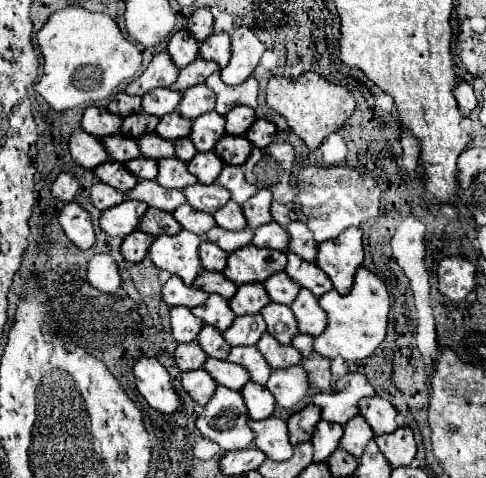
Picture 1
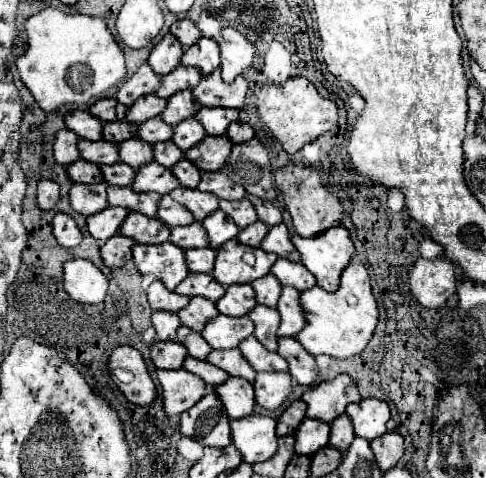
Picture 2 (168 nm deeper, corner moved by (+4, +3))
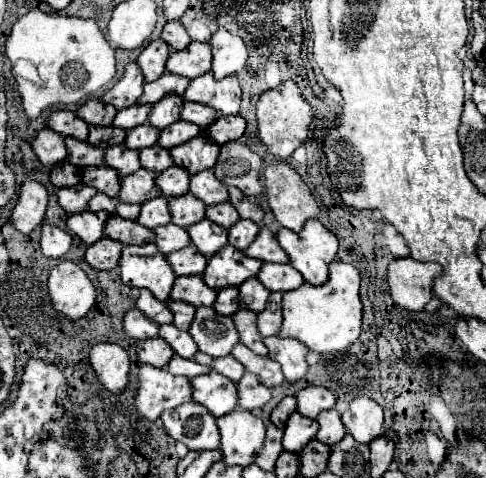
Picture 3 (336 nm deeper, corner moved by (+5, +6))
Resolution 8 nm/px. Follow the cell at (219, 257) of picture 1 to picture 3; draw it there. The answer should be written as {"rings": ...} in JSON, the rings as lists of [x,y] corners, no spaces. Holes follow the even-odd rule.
{"rings":[[[193,245],[189,247],[183,247],[179,251],[173,251],[165,257],[173,269],[173,273],[177,277],[181,275],[201,275],[205,265],[207,265],[207,259],[201,257],[201,253],[197,253],[197,249],[193,249]]]}

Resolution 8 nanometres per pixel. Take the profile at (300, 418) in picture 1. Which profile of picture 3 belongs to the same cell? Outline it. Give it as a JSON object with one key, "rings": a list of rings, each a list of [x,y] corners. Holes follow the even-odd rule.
{"rings":[[[285,397],[285,399],[273,409],[273,413],[271,413],[271,423],[273,423],[275,427],[283,427],[285,421],[287,421],[287,417],[295,411],[295,407],[297,407],[295,397]]]}

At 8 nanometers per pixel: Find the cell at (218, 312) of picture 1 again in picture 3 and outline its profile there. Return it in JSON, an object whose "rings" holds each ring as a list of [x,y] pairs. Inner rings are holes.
{"rings":[[[167,299],[167,303],[169,303],[169,309],[173,311],[173,325],[181,331],[189,331],[189,325],[195,317],[195,307],[181,301],[171,301],[171,299]]]}

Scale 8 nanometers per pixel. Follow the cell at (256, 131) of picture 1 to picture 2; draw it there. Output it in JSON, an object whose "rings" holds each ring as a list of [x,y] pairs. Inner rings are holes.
{"rings":[[[234,122],[234,124],[230,124],[226,136],[230,136],[230,140],[234,144],[244,144],[244,142],[250,142],[254,138],[254,128],[250,124],[244,124],[244,122]]]}

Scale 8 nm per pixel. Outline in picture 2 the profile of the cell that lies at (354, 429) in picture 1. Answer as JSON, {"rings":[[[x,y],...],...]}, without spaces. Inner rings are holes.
{"rings":[[[346,414],[338,416],[332,424],[332,432],[330,432],[330,444],[334,448],[338,448],[340,452],[346,452],[346,448],[350,448],[354,436],[354,426],[350,424],[350,418]]]}

